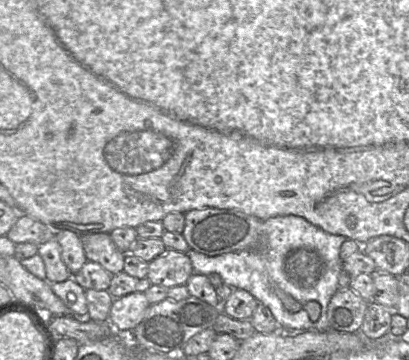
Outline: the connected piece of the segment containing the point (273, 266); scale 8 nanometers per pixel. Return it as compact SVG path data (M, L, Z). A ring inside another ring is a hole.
M284 215L271 217L263 222L262 243L256 249L208 256L190 248L186 254L192 263L194 272L206 276L216 273L221 277L224 284L233 289L247 291L258 303L267 307L276 320L279 331L285 333L301 331L327 332L330 331L327 307L332 296L338 290L338 278L343 271L340 247L346 240L345 236L325 232L302 217ZM298 248L314 250L325 263L324 273L313 287L299 288L295 286L287 279L284 272L284 261L287 254ZM276 288L280 288L295 299L301 305L301 309L296 313L287 311L276 295ZM311 301L317 302L321 306L320 317L316 322L309 319L306 311L306 305Z

